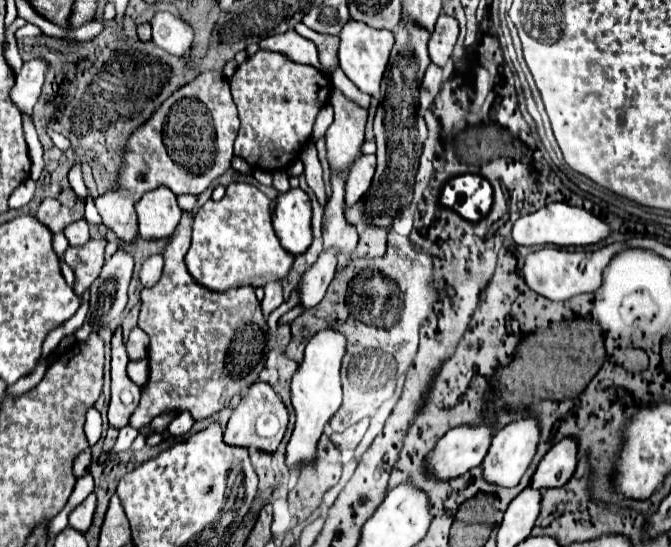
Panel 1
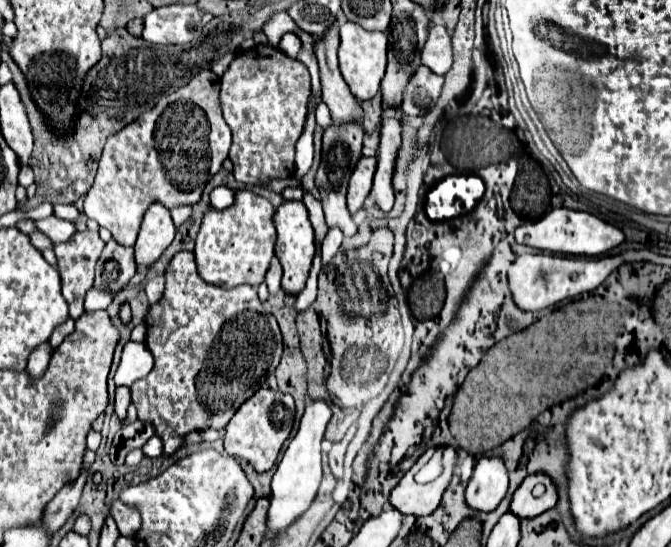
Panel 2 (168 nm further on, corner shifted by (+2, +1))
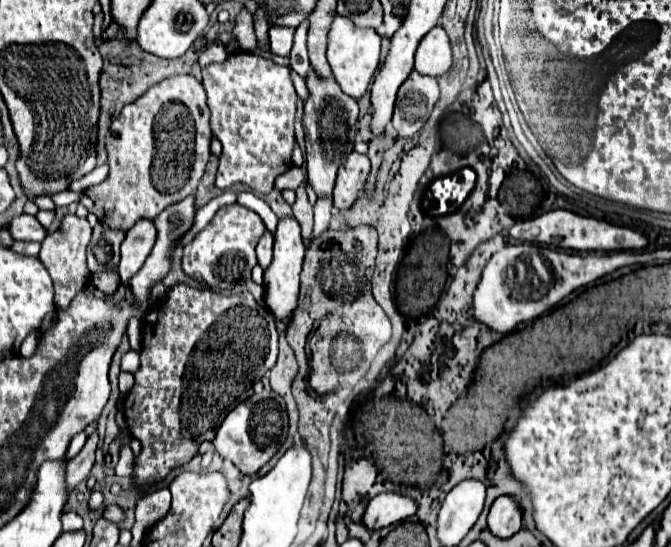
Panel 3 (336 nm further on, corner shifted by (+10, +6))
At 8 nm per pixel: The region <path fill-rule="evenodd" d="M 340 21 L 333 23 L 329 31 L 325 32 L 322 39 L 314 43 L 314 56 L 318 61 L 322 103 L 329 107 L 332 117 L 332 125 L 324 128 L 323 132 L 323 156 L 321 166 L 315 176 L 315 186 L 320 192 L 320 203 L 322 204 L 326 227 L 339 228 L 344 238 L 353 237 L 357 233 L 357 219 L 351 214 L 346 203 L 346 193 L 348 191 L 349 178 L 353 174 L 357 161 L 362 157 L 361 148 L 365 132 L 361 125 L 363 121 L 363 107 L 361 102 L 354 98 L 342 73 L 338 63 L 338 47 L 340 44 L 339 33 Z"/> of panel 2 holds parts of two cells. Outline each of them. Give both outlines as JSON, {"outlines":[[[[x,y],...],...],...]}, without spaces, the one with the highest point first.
{"outlines":[[[[340,21],[333,23],[322,39],[314,43],[314,56],[318,61],[322,103],[329,107],[332,124],[345,125],[363,121],[363,107],[361,102],[354,98],[338,63],[338,47],[340,44]]],[[[349,123],[345,125],[332,124],[324,128],[323,132],[323,156],[321,166],[315,176],[315,186],[320,192],[320,203],[322,204],[326,227],[339,228],[344,238],[353,237],[357,233],[357,219],[351,214],[346,203],[349,178],[353,174],[357,161],[362,157],[361,148],[365,132],[360,123]]]]}

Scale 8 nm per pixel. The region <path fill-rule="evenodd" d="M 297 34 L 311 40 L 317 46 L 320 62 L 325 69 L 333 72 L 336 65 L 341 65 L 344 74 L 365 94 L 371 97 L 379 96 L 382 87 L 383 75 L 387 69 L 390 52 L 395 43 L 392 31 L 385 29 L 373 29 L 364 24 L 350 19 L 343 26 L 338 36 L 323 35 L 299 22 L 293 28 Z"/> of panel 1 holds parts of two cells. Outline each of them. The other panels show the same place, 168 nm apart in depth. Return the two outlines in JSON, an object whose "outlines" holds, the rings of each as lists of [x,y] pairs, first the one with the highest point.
{"outlines":[[[[350,19],[343,26],[338,37],[340,39],[338,61],[344,74],[361,92],[370,94],[371,97],[379,96],[383,75],[385,75],[390,52],[395,43],[392,31],[373,29],[364,24],[364,22]]],[[[299,22],[293,28],[297,34],[311,40],[317,46],[319,51],[320,62],[325,69],[333,72],[336,65],[339,65],[338,61],[338,49],[340,45],[340,39],[338,36],[323,35],[314,30],[310,30],[309,27]]]]}

